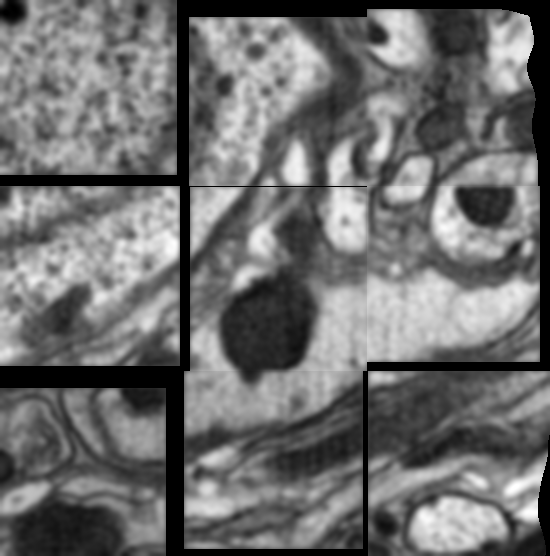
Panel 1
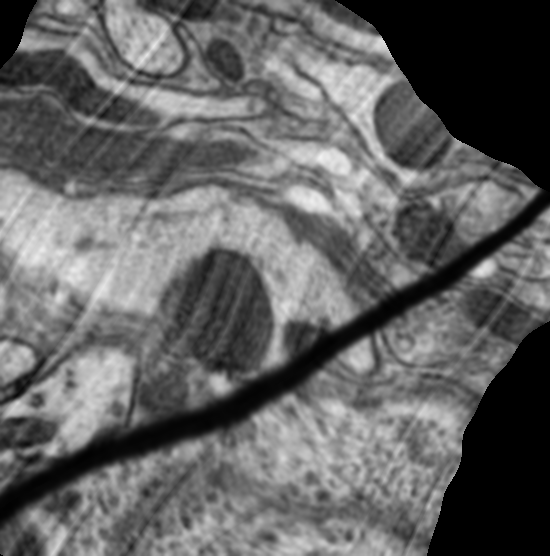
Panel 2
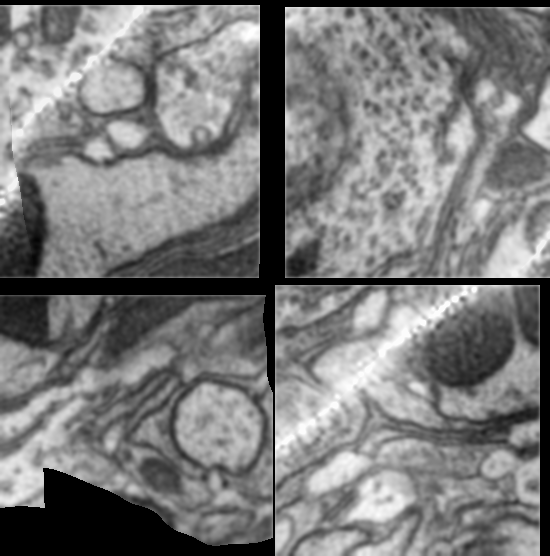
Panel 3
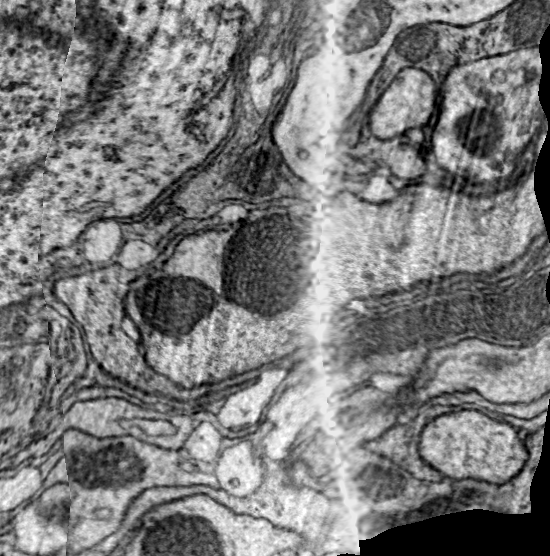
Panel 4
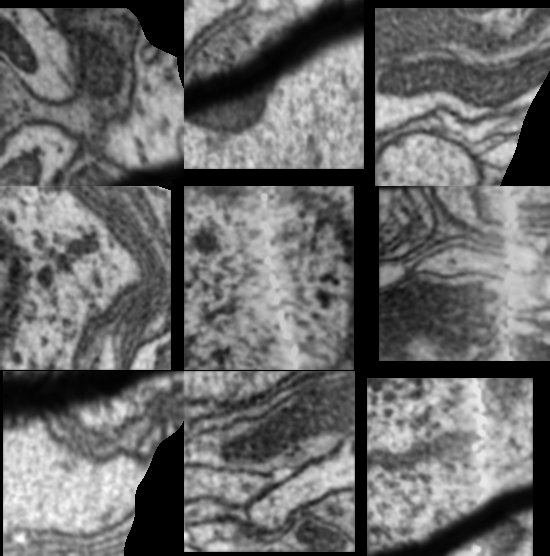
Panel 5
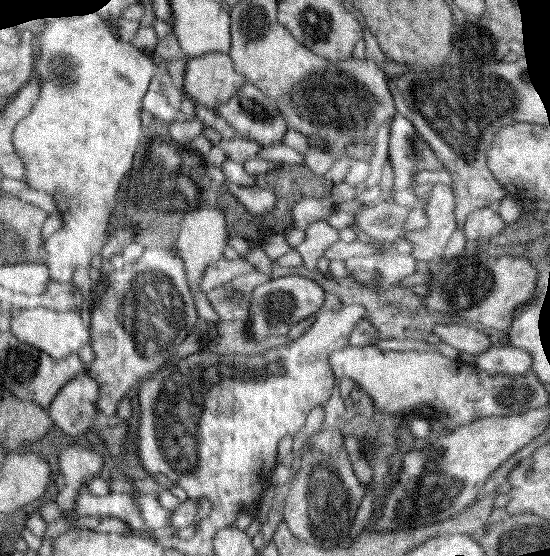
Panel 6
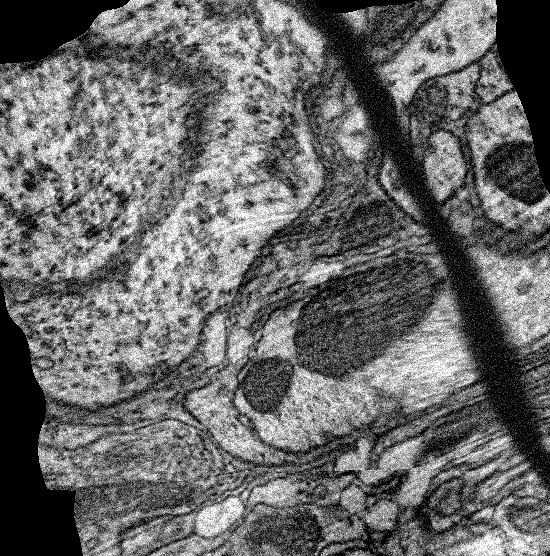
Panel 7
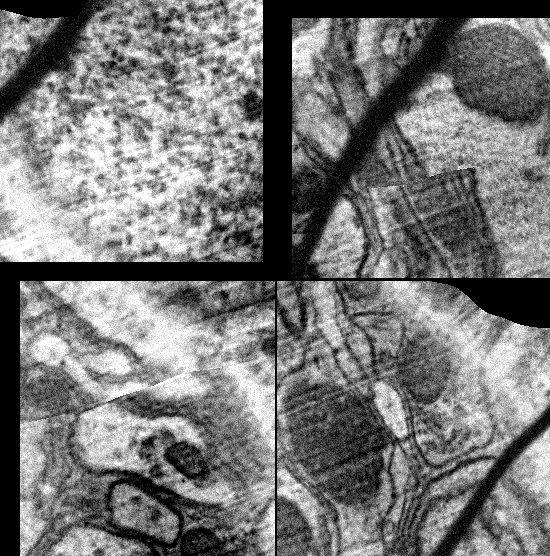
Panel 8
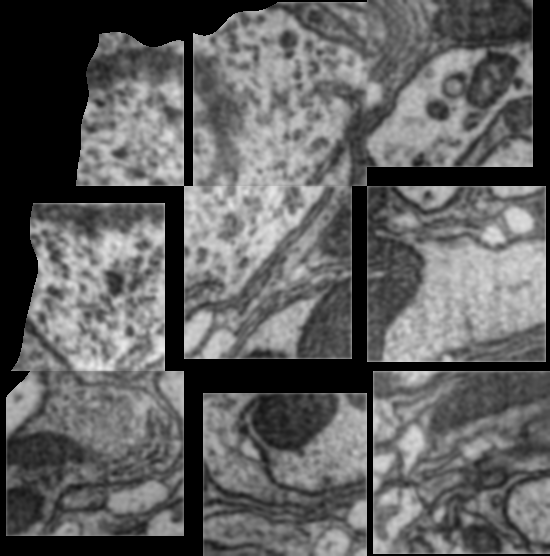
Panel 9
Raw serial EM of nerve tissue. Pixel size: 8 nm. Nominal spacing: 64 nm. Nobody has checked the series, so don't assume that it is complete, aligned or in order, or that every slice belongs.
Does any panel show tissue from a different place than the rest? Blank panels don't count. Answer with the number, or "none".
6

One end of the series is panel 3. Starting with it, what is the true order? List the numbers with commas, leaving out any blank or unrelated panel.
3, 9, 4, 7, 2, 5, 1, 8

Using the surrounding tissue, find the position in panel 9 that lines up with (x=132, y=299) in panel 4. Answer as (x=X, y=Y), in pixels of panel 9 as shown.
(x=247, y=421)

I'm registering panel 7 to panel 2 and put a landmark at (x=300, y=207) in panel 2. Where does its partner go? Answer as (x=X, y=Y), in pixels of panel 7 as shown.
(x=345, y=458)

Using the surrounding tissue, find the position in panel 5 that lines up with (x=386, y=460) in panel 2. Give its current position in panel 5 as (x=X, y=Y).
(x=385, y=506)

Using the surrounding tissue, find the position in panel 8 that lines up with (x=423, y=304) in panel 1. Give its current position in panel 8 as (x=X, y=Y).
(x=549, y=245)

